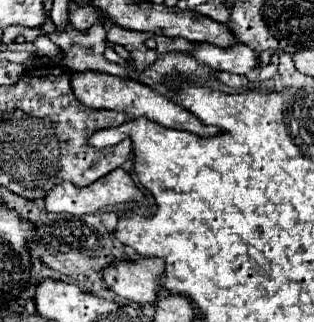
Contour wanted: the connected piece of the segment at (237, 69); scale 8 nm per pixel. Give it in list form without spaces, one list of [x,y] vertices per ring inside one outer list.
[[[195,44],[195,46],[197,48],[191,50],[191,56],[213,70],[247,74],[249,70],[257,68],[257,54],[253,54],[253,50],[245,44],[239,44],[233,50],[221,50],[211,44]]]

